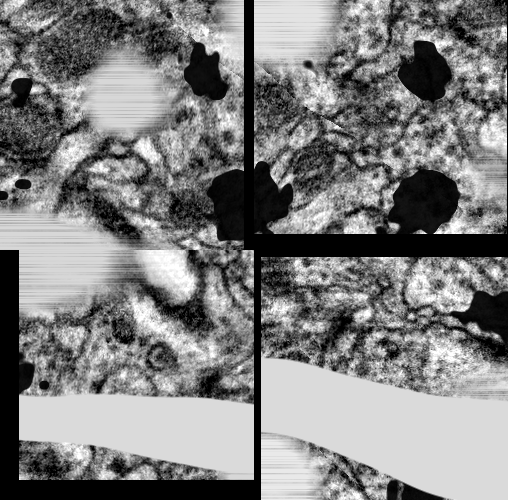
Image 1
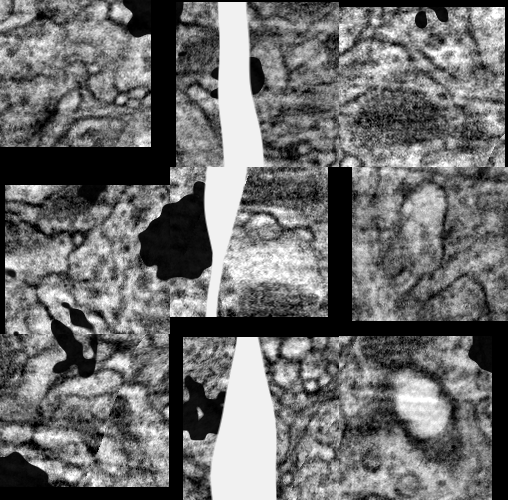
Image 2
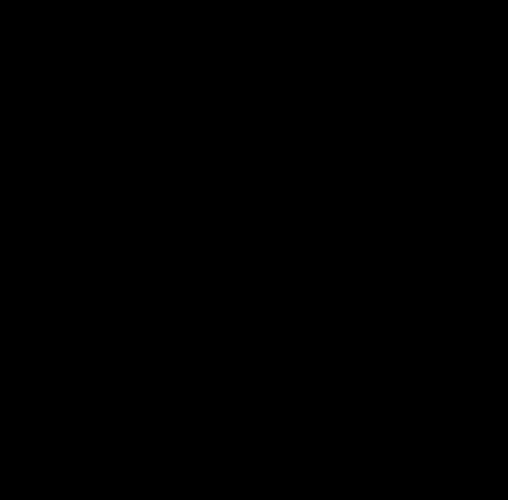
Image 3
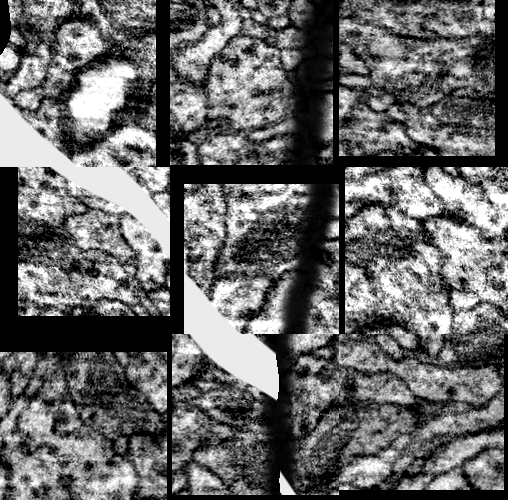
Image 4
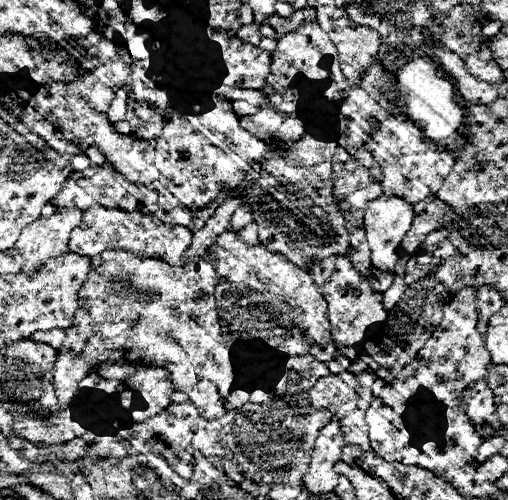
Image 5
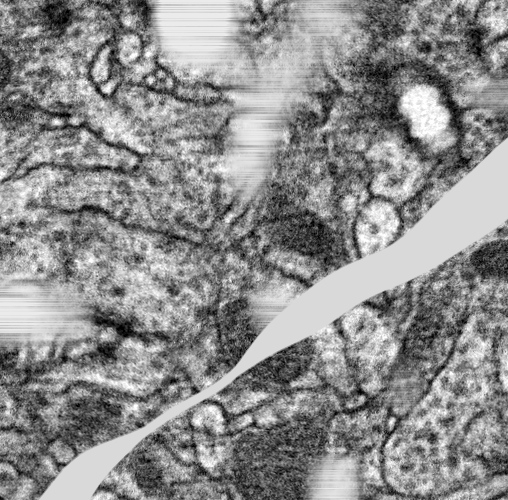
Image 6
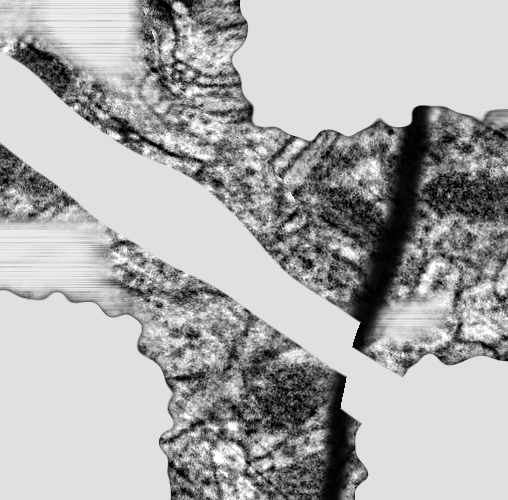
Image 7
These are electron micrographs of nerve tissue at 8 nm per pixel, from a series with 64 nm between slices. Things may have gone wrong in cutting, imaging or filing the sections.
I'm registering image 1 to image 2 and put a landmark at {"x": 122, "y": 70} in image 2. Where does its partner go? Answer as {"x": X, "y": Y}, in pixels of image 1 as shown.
{"x": 411, "y": 289}

